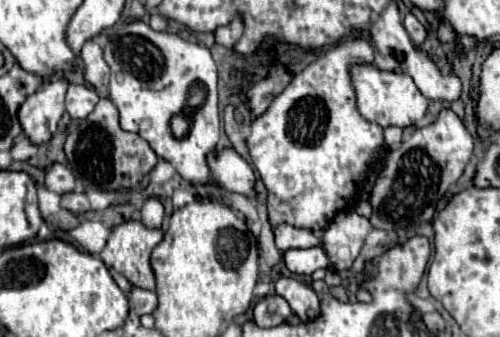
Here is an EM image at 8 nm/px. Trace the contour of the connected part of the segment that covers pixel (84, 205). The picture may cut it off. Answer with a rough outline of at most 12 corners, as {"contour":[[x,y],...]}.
{"contour":[[65,193],[61,207],[81,215],[91,211],[85,193]]}

